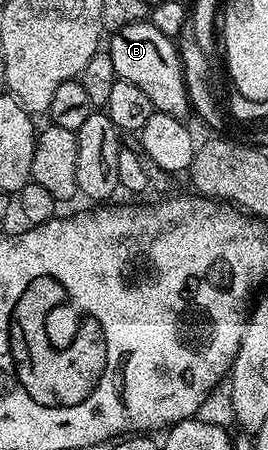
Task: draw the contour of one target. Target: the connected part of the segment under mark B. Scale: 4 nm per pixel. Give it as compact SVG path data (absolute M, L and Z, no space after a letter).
M150 21L129 24L110 35L109 53L113 60L116 79L137 84L160 114L186 119L189 114L186 78L183 75L179 47L172 39L161 36Z

